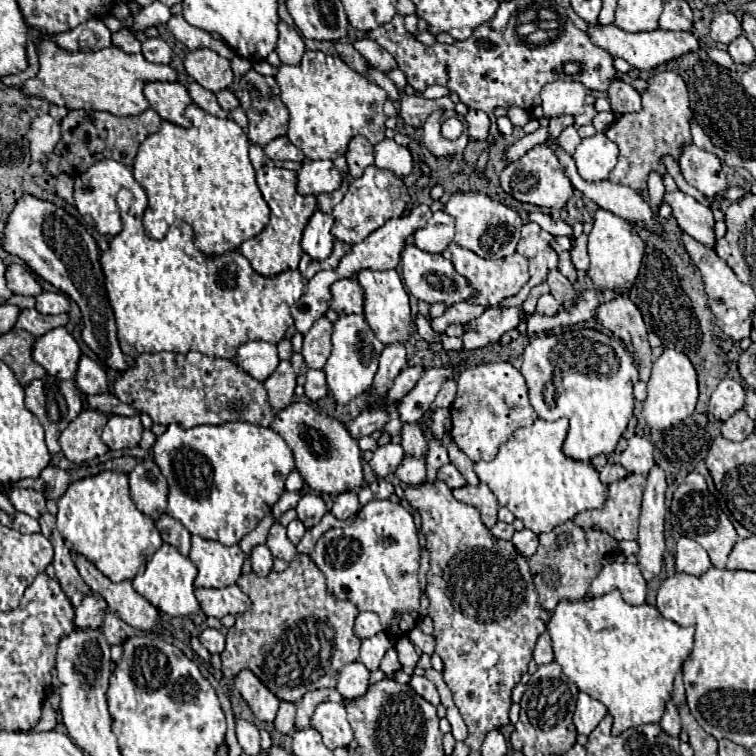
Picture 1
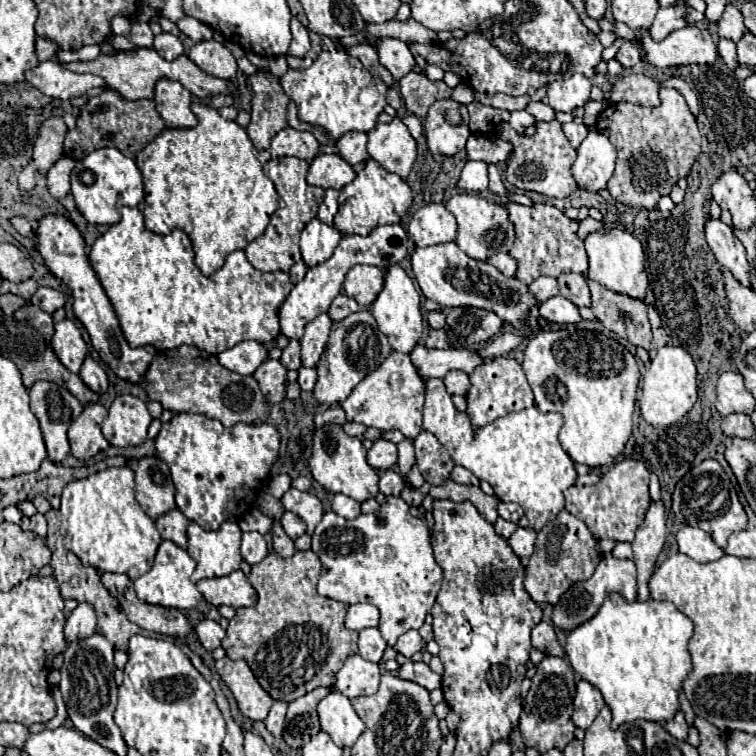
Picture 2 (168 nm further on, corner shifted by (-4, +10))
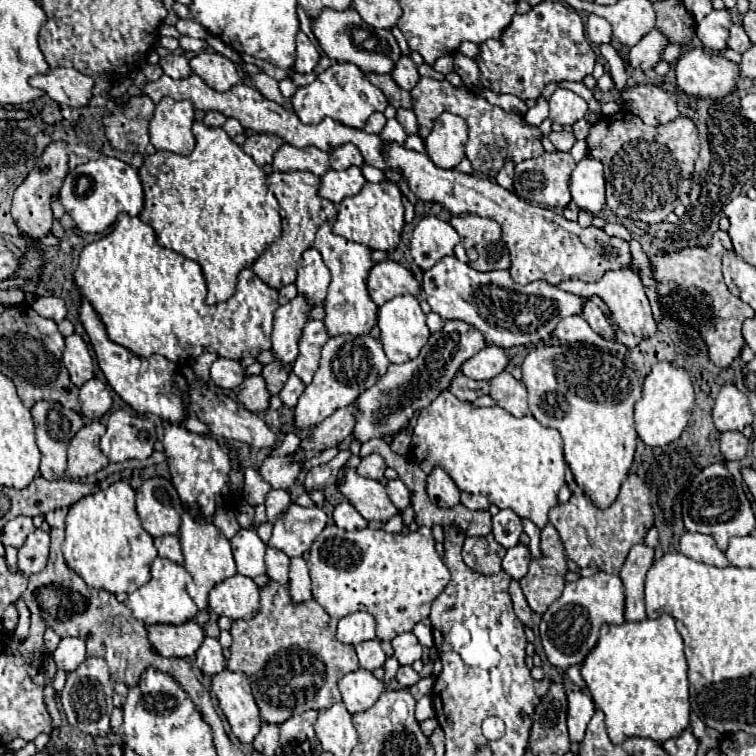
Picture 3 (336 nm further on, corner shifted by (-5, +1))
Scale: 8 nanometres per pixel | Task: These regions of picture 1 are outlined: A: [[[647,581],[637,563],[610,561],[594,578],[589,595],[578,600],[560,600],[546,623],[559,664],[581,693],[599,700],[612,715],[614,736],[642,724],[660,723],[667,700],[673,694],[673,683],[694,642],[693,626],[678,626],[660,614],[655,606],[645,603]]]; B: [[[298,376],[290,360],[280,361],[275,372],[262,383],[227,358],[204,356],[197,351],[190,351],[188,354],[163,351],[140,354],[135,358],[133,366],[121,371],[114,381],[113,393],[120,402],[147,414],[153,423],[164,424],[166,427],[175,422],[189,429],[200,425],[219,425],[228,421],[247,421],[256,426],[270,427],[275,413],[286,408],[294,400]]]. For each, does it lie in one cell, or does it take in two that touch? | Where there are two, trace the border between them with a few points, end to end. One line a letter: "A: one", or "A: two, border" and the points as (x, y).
A: two, border (588, 595), (601, 595), (616, 588), (627, 603), (632, 605), (644, 603)
B: two, border (263, 382), (267, 392), (267, 401), (275, 412)

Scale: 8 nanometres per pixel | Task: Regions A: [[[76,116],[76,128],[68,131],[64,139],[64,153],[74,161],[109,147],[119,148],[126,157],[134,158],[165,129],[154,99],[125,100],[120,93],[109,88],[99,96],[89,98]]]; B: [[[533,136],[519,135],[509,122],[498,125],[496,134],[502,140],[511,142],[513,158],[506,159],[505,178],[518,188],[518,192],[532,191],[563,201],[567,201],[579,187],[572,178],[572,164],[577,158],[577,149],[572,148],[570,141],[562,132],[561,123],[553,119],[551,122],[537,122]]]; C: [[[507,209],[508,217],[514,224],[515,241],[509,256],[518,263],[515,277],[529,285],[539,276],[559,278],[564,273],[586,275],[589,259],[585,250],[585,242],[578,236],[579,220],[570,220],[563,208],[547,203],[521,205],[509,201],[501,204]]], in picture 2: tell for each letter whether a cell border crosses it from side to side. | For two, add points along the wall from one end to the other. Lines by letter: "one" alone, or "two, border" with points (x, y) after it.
A: one
B: one
C: one

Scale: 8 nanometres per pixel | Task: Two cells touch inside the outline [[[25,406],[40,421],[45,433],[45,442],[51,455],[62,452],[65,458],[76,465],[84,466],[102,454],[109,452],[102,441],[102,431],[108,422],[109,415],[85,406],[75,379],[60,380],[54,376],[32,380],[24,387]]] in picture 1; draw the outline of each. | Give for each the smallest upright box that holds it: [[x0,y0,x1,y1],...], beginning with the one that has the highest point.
[[24,375,85,455],[58,406,109,466]]

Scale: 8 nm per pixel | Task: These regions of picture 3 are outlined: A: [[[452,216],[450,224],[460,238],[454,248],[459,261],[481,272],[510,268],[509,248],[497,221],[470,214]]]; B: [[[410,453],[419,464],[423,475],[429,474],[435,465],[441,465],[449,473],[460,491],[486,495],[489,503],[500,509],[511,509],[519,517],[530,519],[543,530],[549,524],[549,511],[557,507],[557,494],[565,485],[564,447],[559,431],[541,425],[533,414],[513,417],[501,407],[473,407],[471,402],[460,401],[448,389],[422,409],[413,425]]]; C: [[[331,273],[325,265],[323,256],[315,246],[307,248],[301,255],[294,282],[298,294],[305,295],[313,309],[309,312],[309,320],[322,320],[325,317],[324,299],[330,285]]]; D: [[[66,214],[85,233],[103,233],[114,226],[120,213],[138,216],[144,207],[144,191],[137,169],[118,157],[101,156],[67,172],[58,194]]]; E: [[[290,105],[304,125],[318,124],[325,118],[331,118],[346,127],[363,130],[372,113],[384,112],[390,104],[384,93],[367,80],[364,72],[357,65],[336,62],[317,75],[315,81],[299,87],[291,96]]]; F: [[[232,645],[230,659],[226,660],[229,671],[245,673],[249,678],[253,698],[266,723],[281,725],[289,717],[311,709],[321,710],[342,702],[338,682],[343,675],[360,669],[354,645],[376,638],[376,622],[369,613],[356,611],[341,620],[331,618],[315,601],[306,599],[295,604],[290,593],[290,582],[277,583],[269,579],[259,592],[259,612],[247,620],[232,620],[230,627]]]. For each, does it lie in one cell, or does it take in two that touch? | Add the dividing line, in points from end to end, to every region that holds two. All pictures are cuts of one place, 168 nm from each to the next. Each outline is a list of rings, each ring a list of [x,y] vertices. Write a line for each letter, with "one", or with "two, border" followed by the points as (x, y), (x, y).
A: one
B: one
C: one
D: one
E: one
F: two, border (338, 620), (335, 636), (342, 642), (353, 646)

